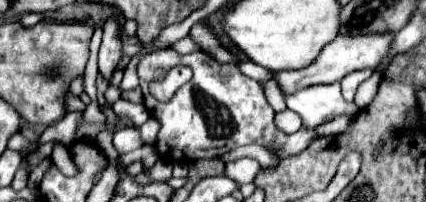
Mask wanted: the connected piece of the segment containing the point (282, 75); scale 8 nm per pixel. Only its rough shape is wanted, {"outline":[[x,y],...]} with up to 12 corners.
{"outline":[[395,34],[337,36],[301,70],[273,74],[283,94],[375,70]]}

